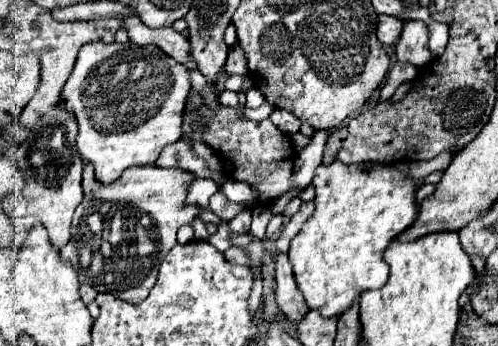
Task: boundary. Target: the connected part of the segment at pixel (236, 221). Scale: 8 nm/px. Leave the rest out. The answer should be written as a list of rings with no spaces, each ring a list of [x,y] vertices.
[[[244,209],[242,213],[238,213],[230,221],[230,227],[234,227],[234,231],[238,231],[238,233],[246,233],[250,229],[250,209]]]

